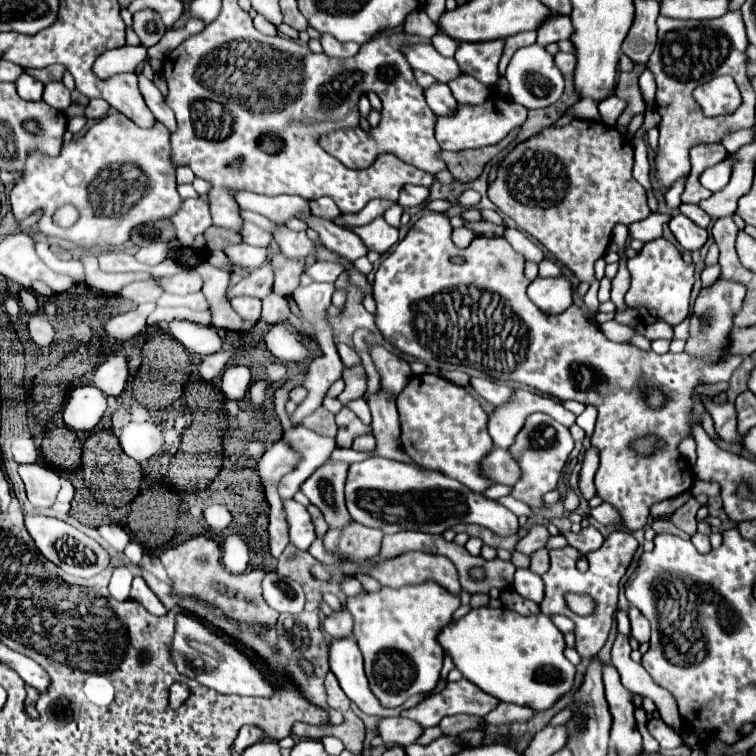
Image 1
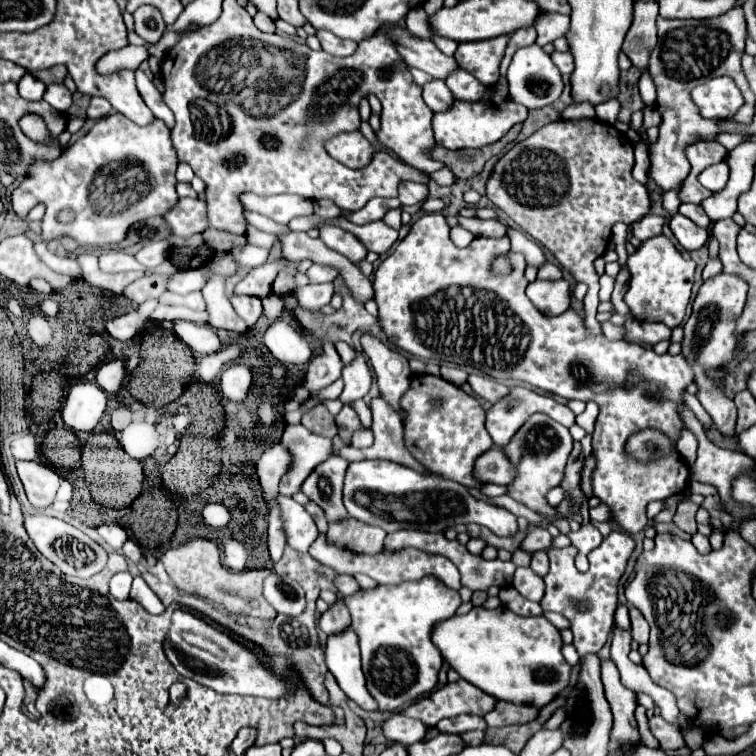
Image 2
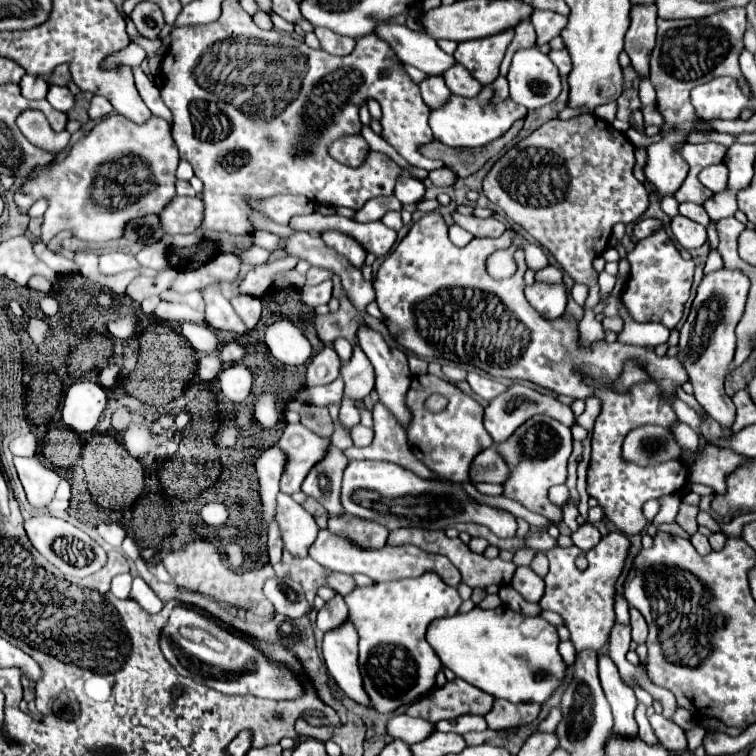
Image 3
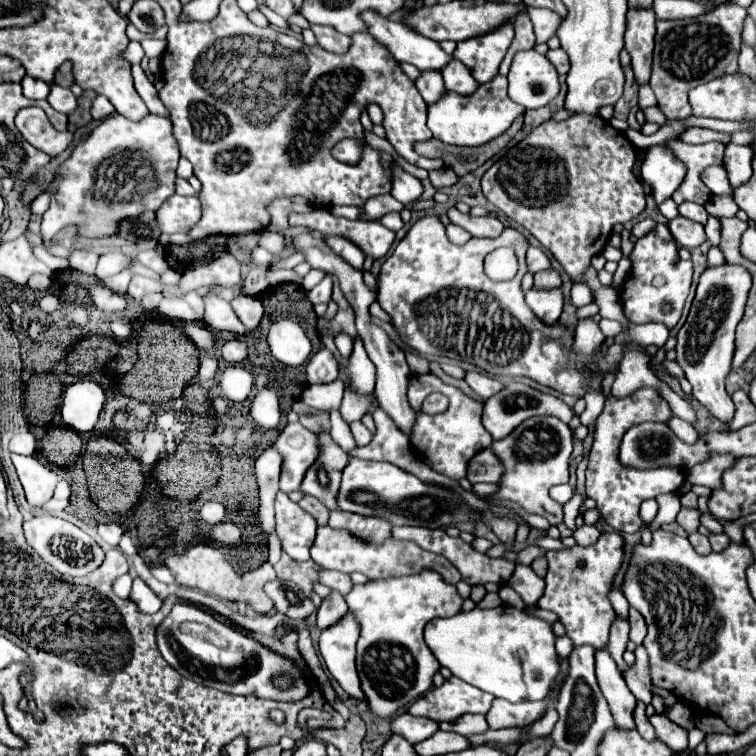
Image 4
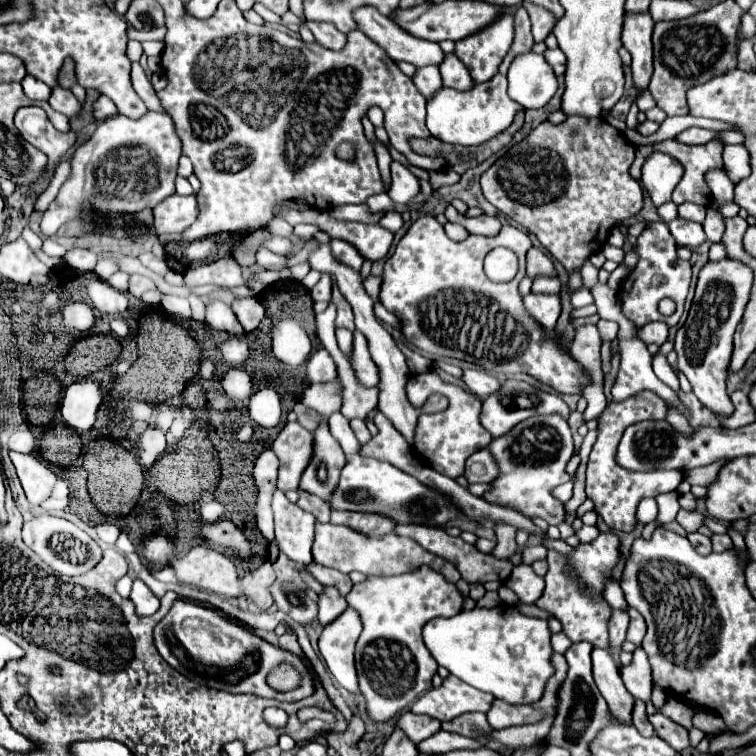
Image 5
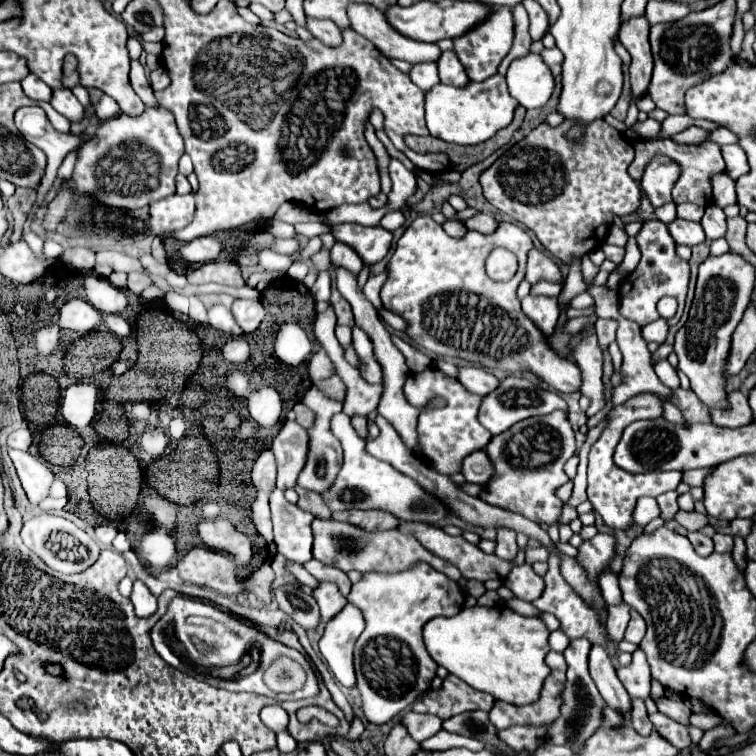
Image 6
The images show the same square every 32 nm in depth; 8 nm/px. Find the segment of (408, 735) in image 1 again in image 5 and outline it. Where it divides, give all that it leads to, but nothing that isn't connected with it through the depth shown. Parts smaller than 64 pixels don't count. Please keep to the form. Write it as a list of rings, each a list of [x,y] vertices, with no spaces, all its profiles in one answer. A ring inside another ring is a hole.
[[[404,712],[396,722],[396,726],[402,728],[408,734],[408,738],[414,740],[416,744],[436,734],[440,730],[440,724],[442,722],[432,720],[432,716],[416,716],[414,712]]]

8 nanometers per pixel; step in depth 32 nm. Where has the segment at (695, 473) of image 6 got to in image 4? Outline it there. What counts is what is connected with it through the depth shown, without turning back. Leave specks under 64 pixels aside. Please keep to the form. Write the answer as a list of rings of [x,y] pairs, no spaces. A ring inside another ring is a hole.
[[[712,456],[708,462],[698,464],[696,468],[688,470],[686,480],[690,484],[702,484],[702,486],[708,486],[708,488],[716,488],[716,486],[720,486],[722,472],[728,466],[732,466],[734,462],[736,462],[736,458],[732,458],[732,456]]]

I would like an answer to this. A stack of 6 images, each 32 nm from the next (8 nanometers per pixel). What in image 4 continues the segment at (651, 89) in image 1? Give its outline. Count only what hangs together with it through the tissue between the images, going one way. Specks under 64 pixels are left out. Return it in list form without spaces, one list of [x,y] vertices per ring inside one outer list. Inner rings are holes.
[[[646,84],[646,86],[640,86],[638,106],[640,106],[640,110],[650,108],[650,106],[656,106],[656,98],[654,98],[654,94],[652,94],[652,90],[650,90],[650,86],[648,86],[648,84]]]

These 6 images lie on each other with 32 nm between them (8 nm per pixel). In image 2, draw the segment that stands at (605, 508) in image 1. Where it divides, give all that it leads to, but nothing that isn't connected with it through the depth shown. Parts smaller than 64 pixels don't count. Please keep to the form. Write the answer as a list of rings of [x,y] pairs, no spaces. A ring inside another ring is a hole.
[[[604,504],[590,508],[589,516],[592,522],[608,522],[610,520],[610,512],[608,512],[608,508]]]

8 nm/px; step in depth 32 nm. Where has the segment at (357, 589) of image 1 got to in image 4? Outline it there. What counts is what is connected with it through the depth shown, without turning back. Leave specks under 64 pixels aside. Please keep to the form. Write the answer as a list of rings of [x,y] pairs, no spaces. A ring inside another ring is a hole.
[[[320,568],[318,570],[318,580],[328,586],[328,588],[336,588],[342,596],[346,596],[350,590],[352,590],[352,580],[348,574],[342,574],[342,572],[336,572],[336,570],[326,570],[326,568]]]

